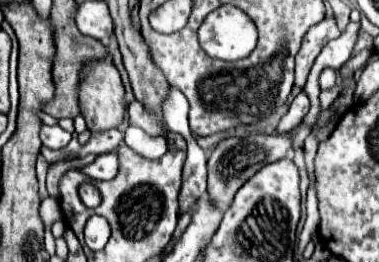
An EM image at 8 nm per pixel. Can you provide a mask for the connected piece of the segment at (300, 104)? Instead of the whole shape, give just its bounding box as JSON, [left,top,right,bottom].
[277,90,311,132]

